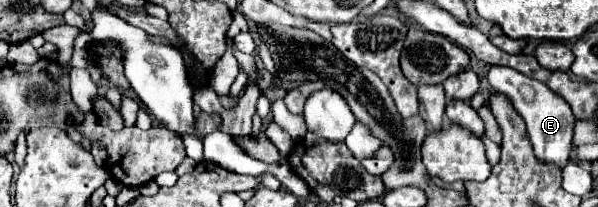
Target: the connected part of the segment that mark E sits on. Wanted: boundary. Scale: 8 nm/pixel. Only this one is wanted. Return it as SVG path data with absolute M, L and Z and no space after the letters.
M498 65L492 67L488 71L488 83L492 85L494 91L504 93L512 101L512 105L520 113L520 117L526 121L528 137L532 141L536 159L542 163L552 163L552 165L564 167L572 153L574 115L572 115L570 105L560 95L550 91L550 87L546 87L540 81L530 79L510 67L498 67Z

